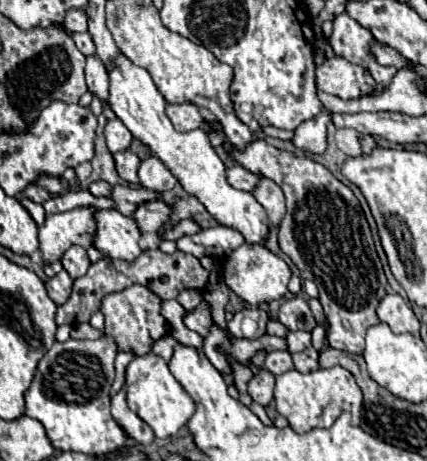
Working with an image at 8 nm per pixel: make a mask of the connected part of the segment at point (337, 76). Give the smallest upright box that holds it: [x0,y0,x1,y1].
[315,57,377,99]

